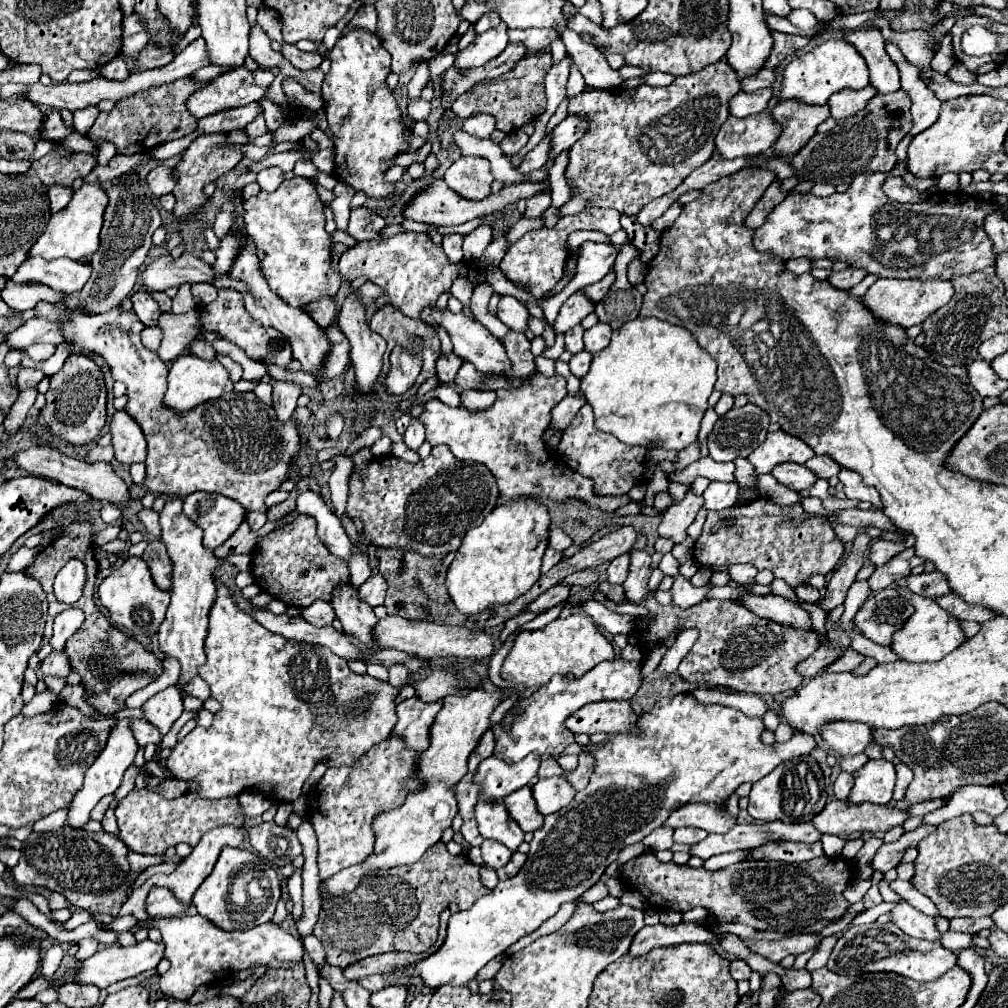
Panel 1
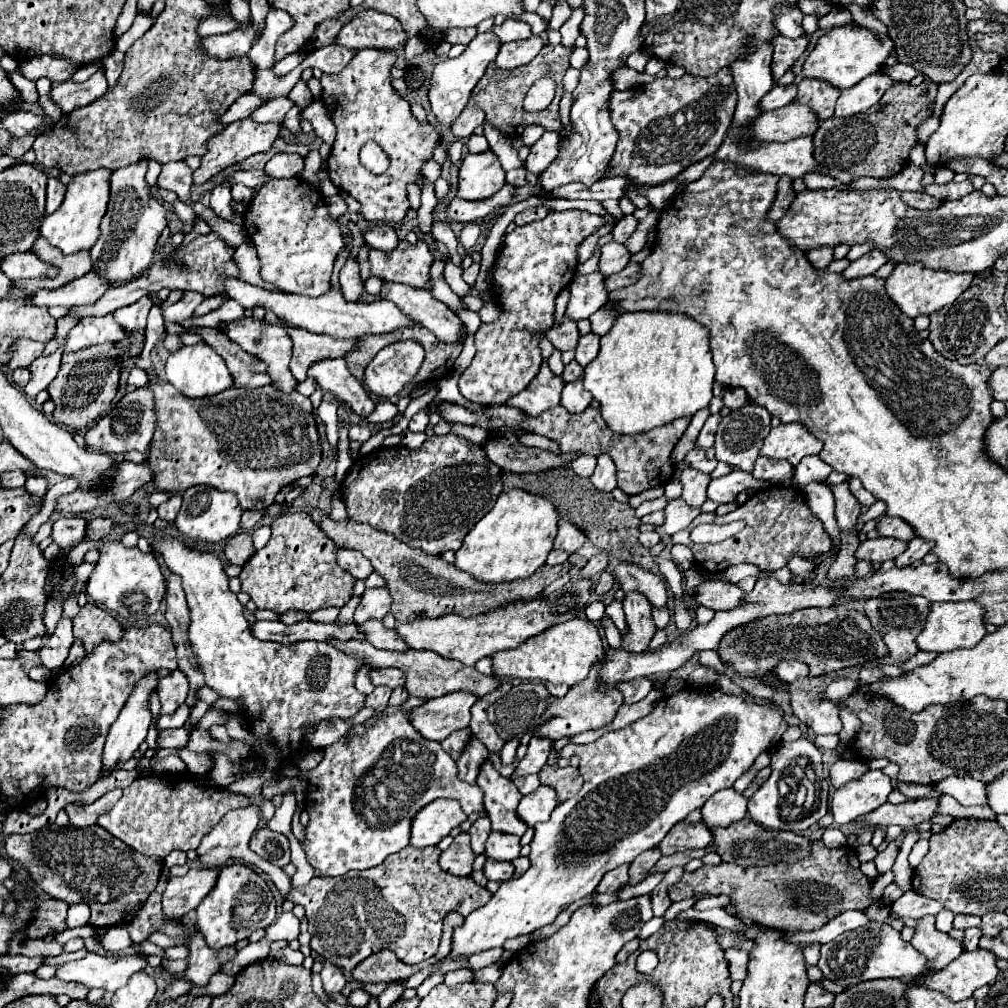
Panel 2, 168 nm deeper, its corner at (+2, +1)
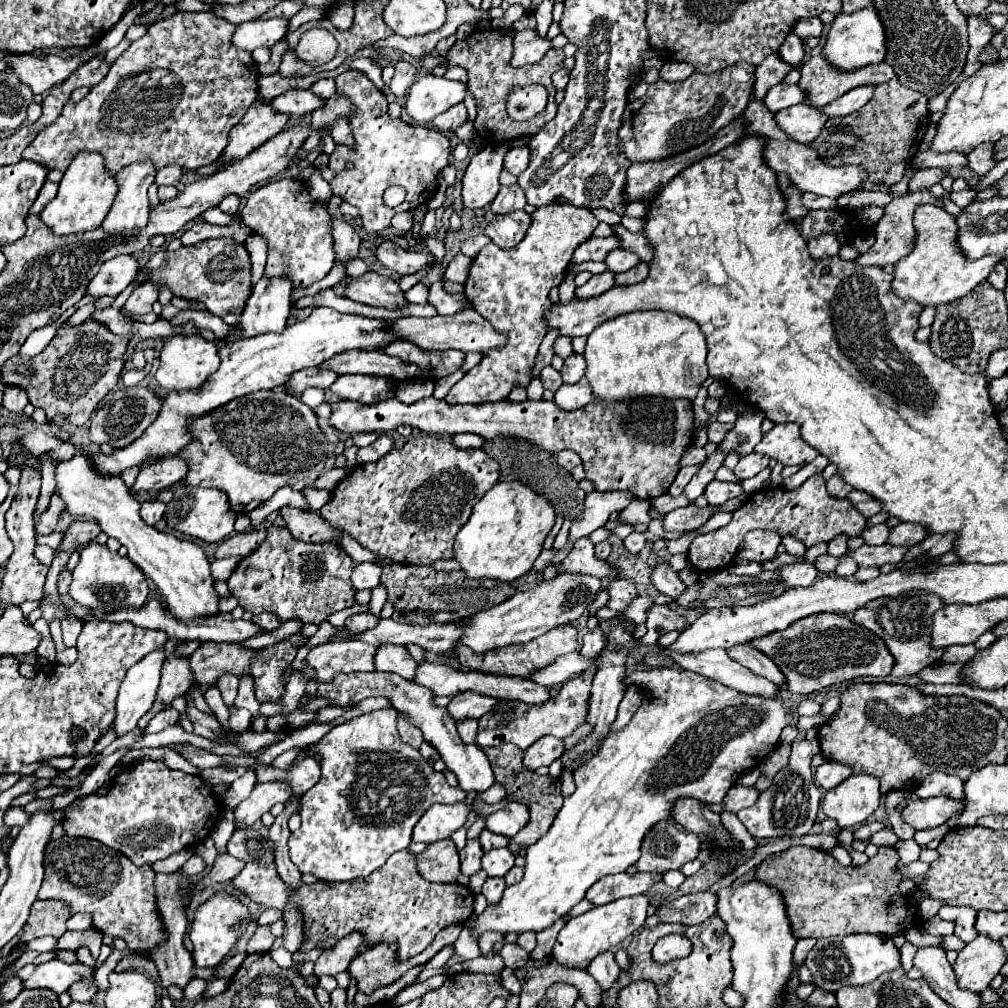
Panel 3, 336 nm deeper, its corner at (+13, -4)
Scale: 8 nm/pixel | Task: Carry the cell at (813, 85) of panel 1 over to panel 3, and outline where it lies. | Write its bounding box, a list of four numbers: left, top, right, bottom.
[823,6,885,70]

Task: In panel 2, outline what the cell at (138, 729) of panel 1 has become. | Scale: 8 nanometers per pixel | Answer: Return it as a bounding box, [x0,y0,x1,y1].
[156,727,188,749]

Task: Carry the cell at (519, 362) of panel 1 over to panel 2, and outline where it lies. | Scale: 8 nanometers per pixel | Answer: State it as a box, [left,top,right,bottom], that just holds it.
[458,211,606,405]

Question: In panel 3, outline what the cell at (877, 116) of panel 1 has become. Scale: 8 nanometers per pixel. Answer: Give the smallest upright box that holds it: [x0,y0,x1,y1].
[811,78,927,192]

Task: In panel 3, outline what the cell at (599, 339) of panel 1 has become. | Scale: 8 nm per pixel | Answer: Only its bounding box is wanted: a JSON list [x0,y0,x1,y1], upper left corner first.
[561,354,585,384]

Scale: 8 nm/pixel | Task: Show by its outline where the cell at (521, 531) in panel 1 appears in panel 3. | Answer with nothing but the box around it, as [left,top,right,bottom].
[455,480,555,582]

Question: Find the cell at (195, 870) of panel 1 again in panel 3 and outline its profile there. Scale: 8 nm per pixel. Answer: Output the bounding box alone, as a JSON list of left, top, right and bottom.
[235,780,293,826]

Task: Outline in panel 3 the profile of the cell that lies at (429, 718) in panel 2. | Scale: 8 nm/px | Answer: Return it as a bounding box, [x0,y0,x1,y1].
[447,692,499,720]

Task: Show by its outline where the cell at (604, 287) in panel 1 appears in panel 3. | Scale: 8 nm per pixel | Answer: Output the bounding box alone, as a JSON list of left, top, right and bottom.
[615,262,649,286]

